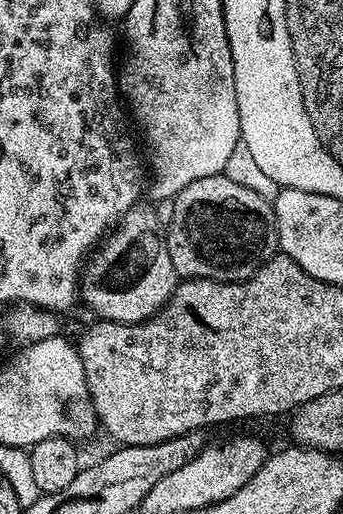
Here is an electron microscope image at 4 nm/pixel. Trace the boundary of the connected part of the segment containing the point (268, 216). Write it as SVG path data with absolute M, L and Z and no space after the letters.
M223 173L192 181L172 200L174 212L164 238L175 276L239 283L258 272L279 250L278 226L271 200L228 181Z

